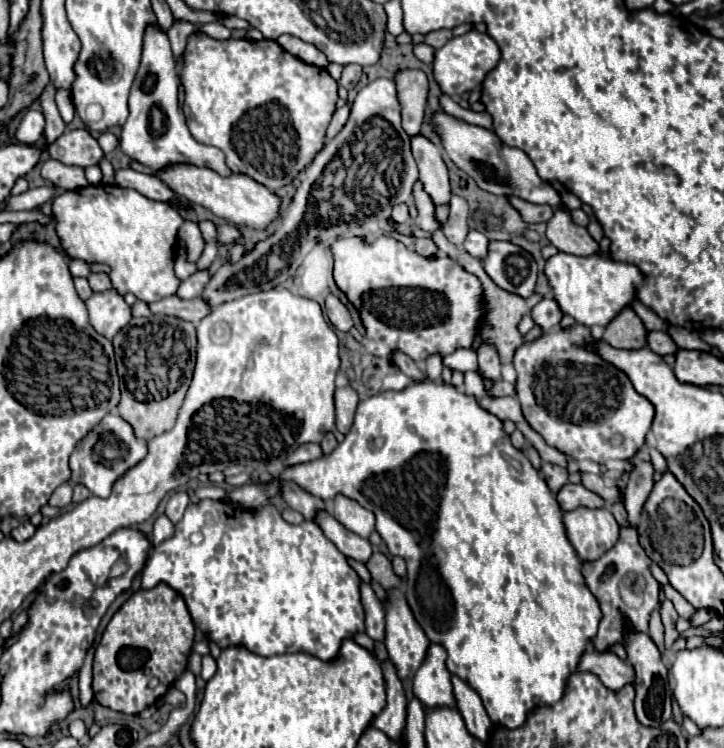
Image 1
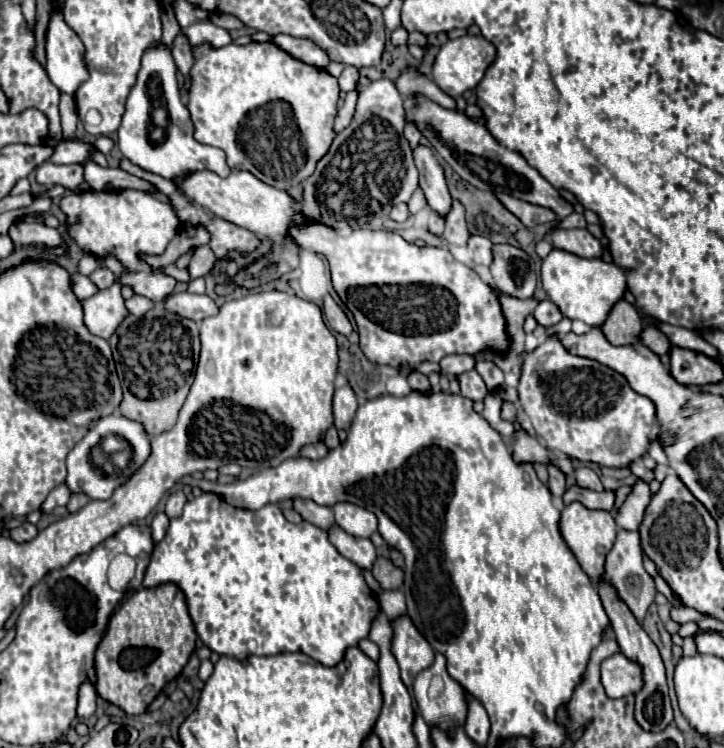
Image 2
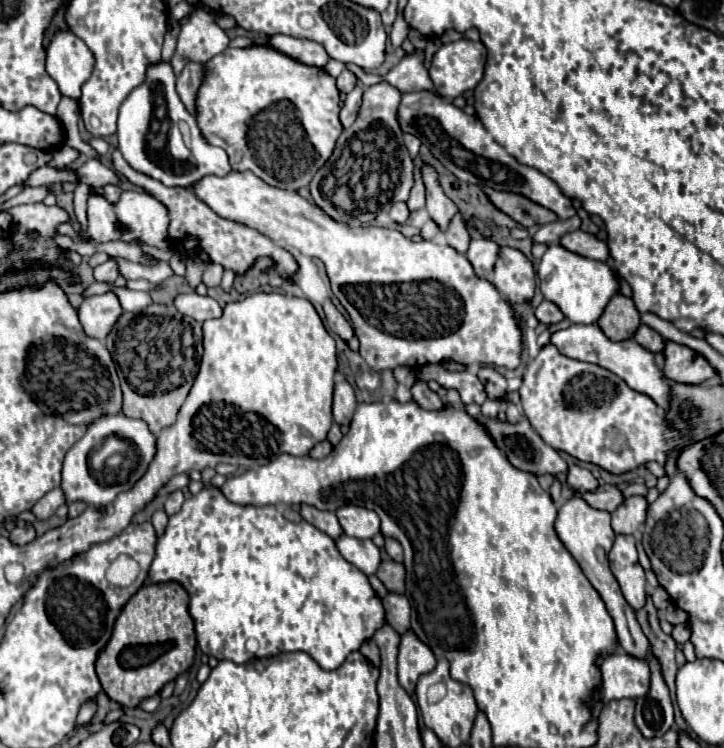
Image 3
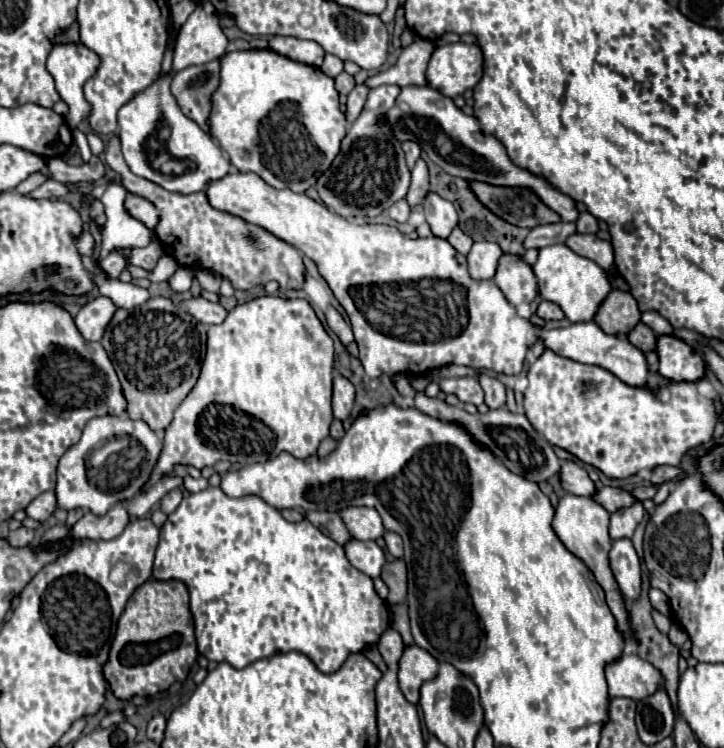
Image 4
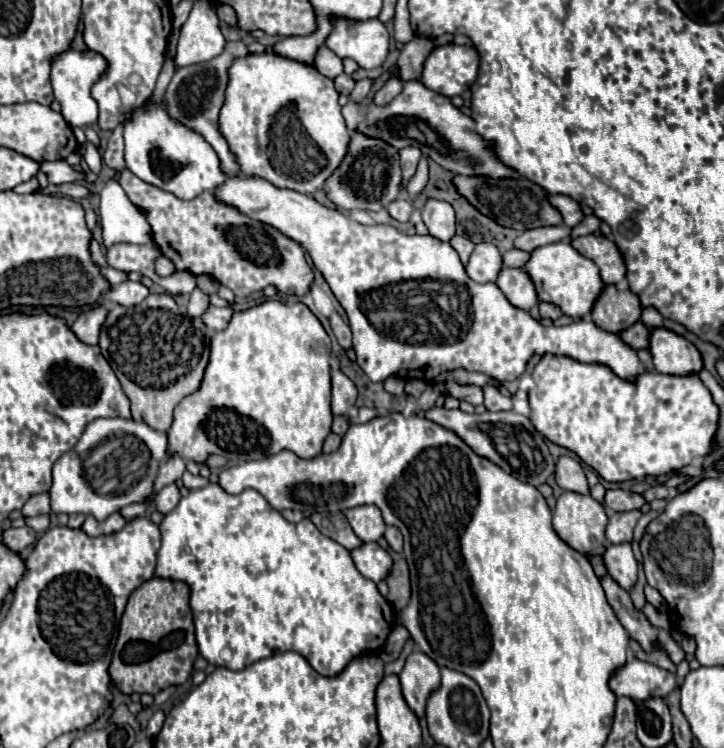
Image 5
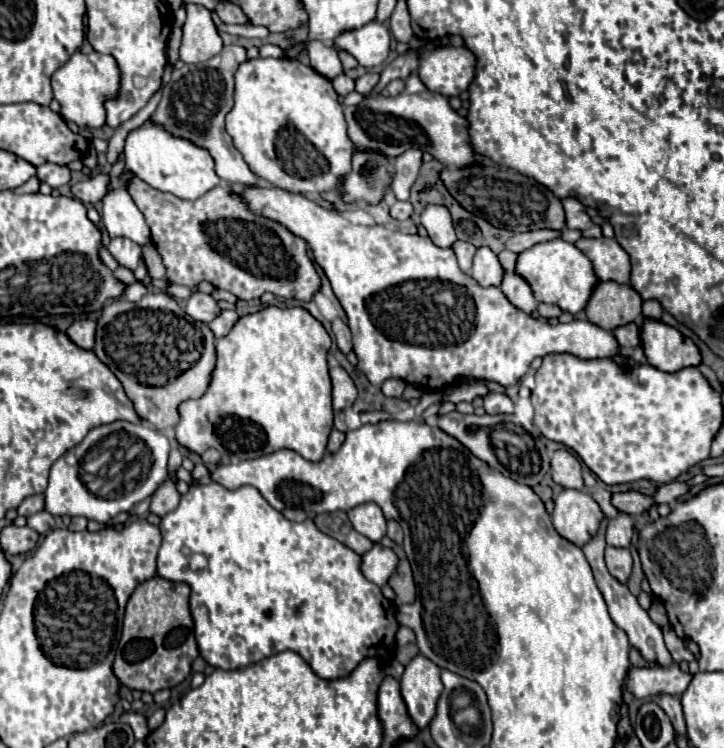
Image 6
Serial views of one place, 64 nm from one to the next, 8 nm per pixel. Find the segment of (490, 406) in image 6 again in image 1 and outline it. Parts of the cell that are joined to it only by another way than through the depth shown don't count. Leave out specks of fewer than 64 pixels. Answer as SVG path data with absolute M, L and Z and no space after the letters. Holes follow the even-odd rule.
M482 342L478 346L478 364L486 378L492 378L492 380L500 378L500 360L498 360L498 352L494 344Z

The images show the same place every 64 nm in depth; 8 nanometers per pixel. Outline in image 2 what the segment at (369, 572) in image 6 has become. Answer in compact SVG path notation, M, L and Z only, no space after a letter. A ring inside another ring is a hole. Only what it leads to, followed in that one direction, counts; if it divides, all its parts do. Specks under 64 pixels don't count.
M336 524L332 526L332 532L328 532L328 538L344 558L352 560L360 568L372 568L372 564L376 560L376 550L370 540L352 536Z

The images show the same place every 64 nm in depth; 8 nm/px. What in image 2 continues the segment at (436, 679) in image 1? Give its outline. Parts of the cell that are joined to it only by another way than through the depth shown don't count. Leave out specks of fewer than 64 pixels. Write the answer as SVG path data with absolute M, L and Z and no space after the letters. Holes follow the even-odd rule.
M436 652L434 662L416 676L416 680L414 680L414 698L418 702L418 708L420 708L420 714L424 716L424 720L428 724L438 724L442 730L452 730L454 726L462 726L464 720L466 720L466 700L464 700L462 686L448 676L448 672L446 672L446 660L444 660L444 656L440 656L440 652ZM436 676L442 678L444 690L436 698L430 698L428 690L430 690L432 678L436 678Z

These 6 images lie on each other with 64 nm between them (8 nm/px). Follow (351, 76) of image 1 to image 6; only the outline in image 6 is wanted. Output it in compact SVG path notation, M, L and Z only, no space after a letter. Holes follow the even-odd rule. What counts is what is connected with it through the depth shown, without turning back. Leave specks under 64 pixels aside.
M346 74L336 76L336 78L332 80L332 84L334 84L334 90L336 90L340 96L346 96L346 94L350 94L350 92L354 90L354 80L352 80L350 76L346 76Z

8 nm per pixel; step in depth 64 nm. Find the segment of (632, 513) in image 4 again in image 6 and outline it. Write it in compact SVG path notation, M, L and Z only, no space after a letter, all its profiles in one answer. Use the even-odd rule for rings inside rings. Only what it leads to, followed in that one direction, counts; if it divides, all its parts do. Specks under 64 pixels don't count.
M618 514L616 518L608 520L606 528L606 544L616 548L628 548L634 534L634 518L630 514Z

